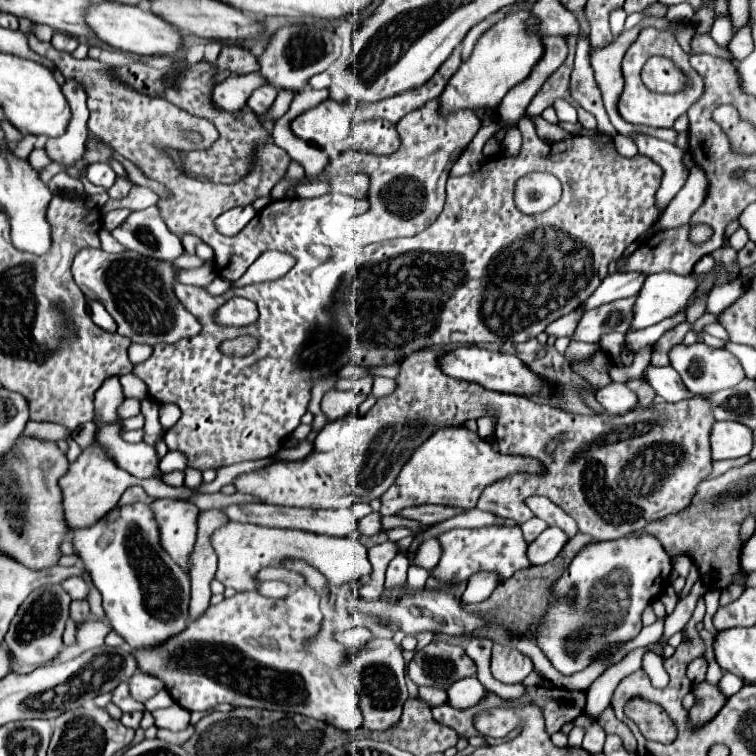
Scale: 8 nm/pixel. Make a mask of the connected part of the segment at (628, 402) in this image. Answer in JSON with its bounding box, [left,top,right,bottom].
[596,382,638,414]

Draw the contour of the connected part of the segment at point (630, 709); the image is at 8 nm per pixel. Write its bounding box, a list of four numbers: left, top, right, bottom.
[626,698,676,744]

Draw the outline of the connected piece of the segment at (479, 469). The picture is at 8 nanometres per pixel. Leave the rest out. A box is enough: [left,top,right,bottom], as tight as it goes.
[380,426,540,516]

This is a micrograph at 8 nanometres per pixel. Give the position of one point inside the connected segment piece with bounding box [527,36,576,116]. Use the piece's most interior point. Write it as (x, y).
(556, 86)

